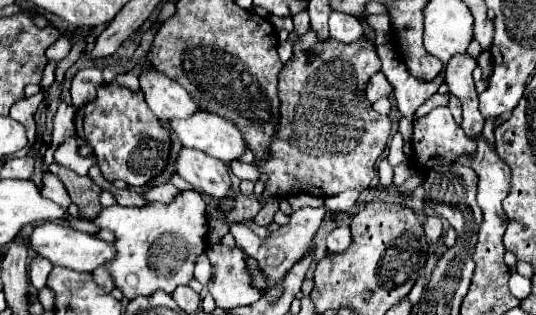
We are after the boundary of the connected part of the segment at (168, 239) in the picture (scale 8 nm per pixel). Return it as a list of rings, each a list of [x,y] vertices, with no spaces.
[[[195,191],[179,193],[171,205],[149,203],[145,207],[121,207],[121,205],[107,207],[95,223],[101,227],[109,227],[115,233],[117,259],[105,265],[115,279],[115,287],[121,289],[127,299],[135,299],[139,295],[151,295],[155,291],[165,291],[171,295],[175,287],[187,285],[193,279],[193,267],[195,267],[197,257],[207,249],[209,225],[207,225],[205,215],[207,215],[207,205],[203,197]]]

